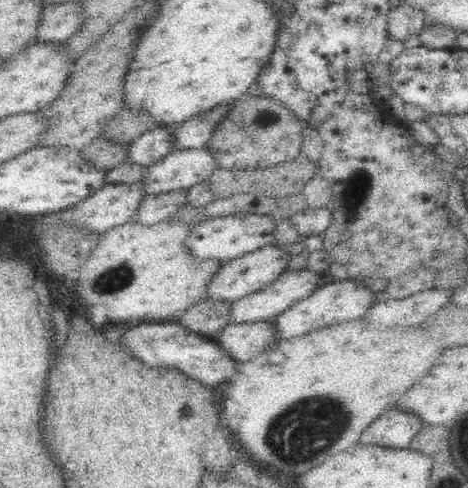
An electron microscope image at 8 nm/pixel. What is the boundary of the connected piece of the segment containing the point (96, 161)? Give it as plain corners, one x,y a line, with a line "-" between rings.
97,137
93,143
83,147
81,157
87,165
106,171
126,161
127,150
125,143
110,143
110,141
103,141
101,137

